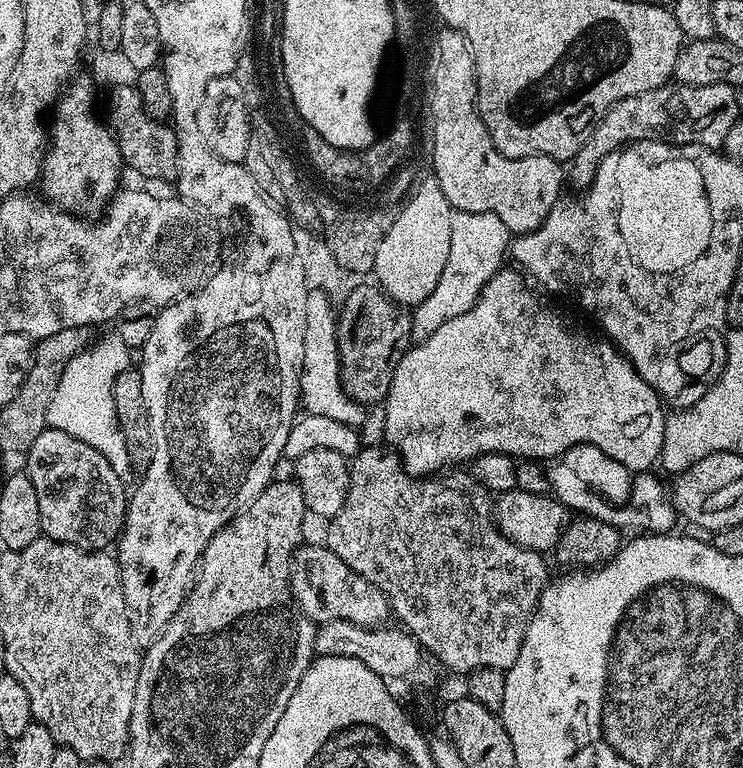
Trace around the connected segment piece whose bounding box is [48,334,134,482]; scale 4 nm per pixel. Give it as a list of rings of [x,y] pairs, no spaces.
[[[115,334],[99,340],[100,337],[87,350],[77,354],[62,372],[62,382],[58,382],[54,402],[50,402],[48,427],[66,430],[66,434],[74,434],[74,438],[86,442],[86,446],[94,446],[94,450],[98,450],[104,455],[106,462],[114,466],[114,474],[128,482],[134,476],[134,469],[118,422],[112,391],[118,374],[130,367],[130,349]]]

